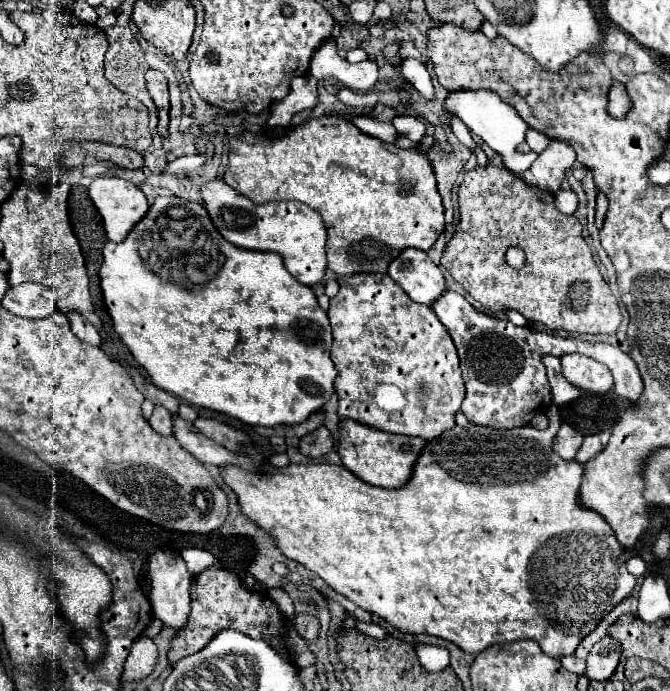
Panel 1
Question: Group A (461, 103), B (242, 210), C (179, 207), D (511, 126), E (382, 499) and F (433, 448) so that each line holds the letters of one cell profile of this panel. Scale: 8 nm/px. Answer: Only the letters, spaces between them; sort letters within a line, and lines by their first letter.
A D
B
C
E F

